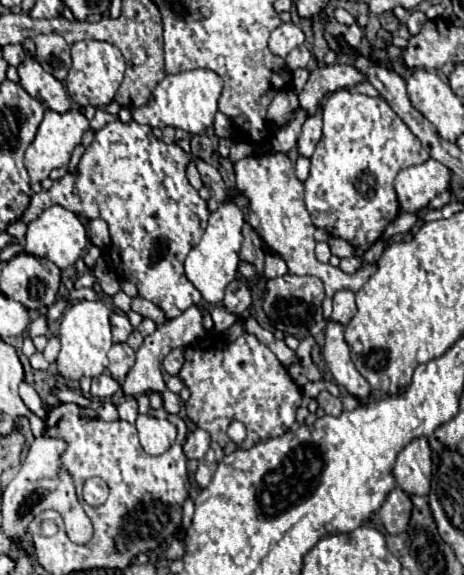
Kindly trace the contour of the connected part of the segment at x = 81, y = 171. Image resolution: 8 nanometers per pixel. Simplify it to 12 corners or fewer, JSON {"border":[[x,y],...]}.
{"border":[[109,122],[31,196],[105,220],[111,260],[173,320],[203,300],[183,260],[207,202],[191,154]]}

